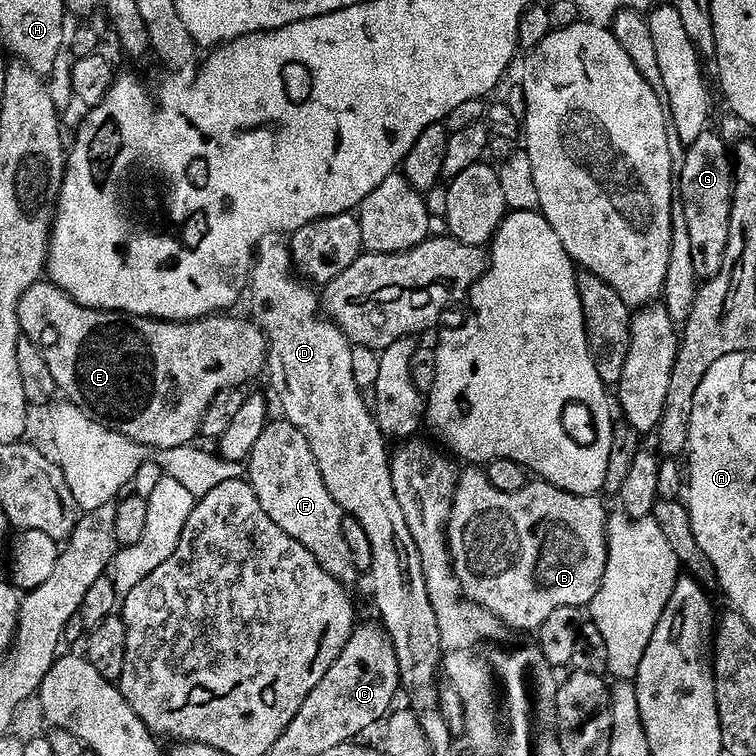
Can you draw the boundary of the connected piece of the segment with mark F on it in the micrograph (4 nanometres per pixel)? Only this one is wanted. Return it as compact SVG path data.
M273 419L266 430L262 430L262 438L258 438L246 461L246 479L252 485L258 502L262 502L262 510L270 514L274 526L286 530L294 542L302 542L302 546L314 554L322 570L341 584L352 586L358 579L358 573L342 534L346 514L338 502L334 502L334 494L326 490L322 470L318 470L314 450L310 450L310 442L306 442L306 434L302 434L302 430L288 420Z

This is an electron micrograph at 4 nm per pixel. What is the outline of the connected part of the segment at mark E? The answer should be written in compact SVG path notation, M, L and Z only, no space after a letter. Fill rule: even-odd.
M41 282L22 294L18 318L21 333L29 336L34 346L42 350L42 358L46 358L56 387L67 403L78 406L102 426L113 428L149 450L157 448L161 453L192 444L200 436L200 427L206 418L206 410L210 410L210 402L214 402L220 392L231 388L243 389L243 384L263 377L268 366L268 337L264 329L251 319L235 320L232 314L173 322L128 316L125 312L99 312L97 308L83 308L55 284ZM148 348L152 351L152 364L156 367L156 389L149 404Z

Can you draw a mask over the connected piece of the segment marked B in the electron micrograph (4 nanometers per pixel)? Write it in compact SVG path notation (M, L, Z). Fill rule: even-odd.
M468 466L465 469L465 472L463 469L459 473L456 482L456 497L452 499L452 513L448 519L447 531L448 549L452 552L452 568L456 571L460 590L465 598L473 600L475 604L486 610L490 610L490 614L497 616L506 628L512 629L516 634L521 634L520 632L535 633L542 626L542 622L546 622L546 618L550 618L550 614L554 614L554 610L558 610L562 606L584 610L592 605L602 586L602 578L606 574L606 566L608 565L608 517L610 512L609 509L604 509L604 504L600 501L601 497L599 495L570 494L558 486L543 482L530 482L517 492L503 492L502 490L494 490L494 486L490 486L487 471L476 466Z

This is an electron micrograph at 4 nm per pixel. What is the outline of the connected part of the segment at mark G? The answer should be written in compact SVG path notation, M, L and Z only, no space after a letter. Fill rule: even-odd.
M709 130L698 142L687 145L684 162L678 168L678 204L686 210L690 226L690 247L694 249L694 270L701 281L713 280L722 270L726 242L730 238L730 214L734 187L734 160L730 148L715 130Z

